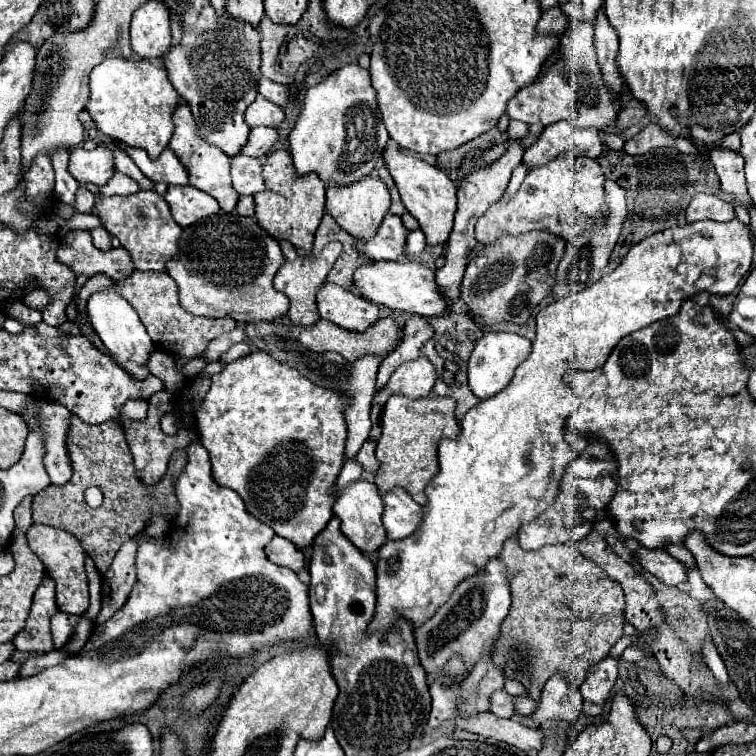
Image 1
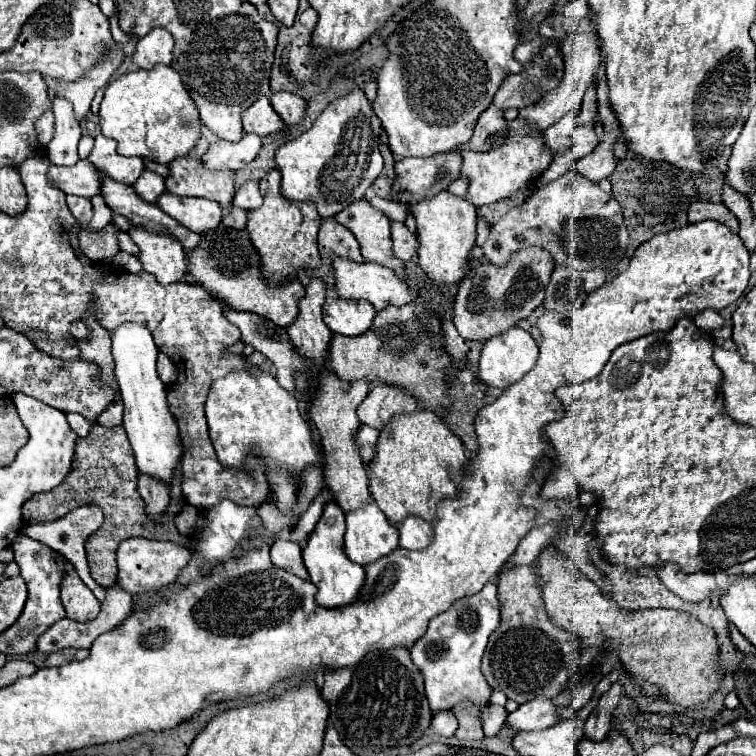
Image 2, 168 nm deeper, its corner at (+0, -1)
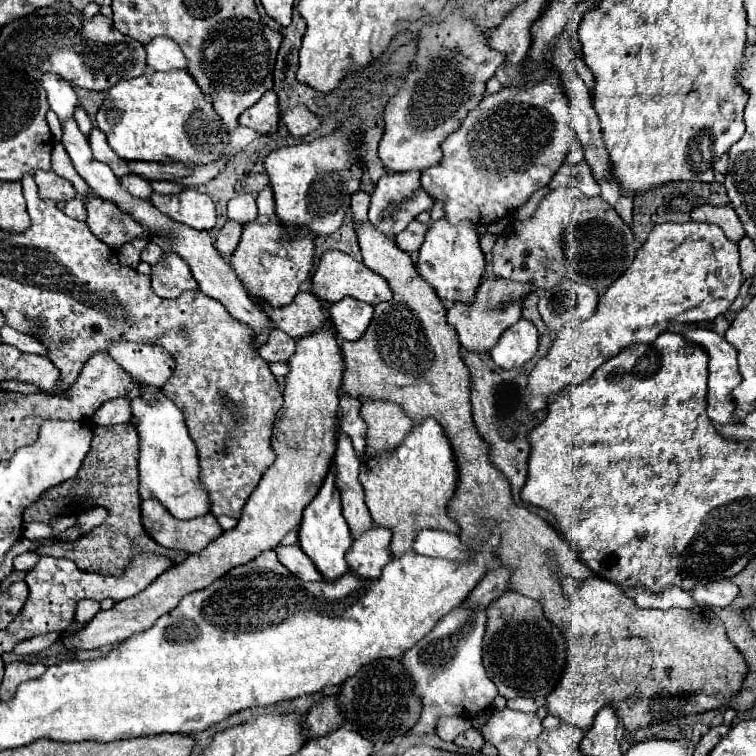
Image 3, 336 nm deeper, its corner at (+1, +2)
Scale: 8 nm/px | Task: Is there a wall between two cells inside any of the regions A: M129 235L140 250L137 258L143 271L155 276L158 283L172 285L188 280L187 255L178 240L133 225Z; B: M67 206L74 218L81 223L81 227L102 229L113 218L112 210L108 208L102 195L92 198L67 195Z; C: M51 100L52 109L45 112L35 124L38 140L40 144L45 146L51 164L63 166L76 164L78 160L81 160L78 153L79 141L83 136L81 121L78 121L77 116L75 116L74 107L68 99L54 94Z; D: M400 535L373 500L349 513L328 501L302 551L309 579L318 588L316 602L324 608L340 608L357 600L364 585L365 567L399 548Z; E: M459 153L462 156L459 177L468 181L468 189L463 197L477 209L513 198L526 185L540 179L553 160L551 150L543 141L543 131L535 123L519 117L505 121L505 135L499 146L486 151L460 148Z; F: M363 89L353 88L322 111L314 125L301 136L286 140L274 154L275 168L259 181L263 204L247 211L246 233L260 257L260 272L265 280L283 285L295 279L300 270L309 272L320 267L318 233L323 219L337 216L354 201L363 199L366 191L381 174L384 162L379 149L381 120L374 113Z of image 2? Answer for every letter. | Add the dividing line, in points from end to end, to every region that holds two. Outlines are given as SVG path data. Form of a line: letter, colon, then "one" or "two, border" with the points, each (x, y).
A: one
B: two, border (89, 198), (92, 217), (86, 224), (87, 226)
C: two, border (52, 108), (55, 119), (54, 131), (53, 136), (45, 146)
D: two, border (345, 513), (346, 527), (343, 536), (343, 551), (350, 559), (364, 567)
E: one
F: two, border (275, 166), (280, 175), (281, 194), (290, 201), (312, 202), (322, 219)

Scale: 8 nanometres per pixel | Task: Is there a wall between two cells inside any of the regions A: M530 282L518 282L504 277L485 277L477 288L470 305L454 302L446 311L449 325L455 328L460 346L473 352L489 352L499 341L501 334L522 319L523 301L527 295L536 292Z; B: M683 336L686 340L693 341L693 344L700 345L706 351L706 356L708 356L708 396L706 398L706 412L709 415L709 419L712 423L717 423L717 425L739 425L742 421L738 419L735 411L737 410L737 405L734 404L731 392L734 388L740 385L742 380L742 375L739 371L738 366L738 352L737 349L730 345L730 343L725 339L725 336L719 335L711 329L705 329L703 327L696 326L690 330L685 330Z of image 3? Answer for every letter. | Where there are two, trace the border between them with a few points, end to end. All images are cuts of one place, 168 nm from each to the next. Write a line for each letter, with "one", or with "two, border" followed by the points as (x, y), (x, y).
A: one
B: one

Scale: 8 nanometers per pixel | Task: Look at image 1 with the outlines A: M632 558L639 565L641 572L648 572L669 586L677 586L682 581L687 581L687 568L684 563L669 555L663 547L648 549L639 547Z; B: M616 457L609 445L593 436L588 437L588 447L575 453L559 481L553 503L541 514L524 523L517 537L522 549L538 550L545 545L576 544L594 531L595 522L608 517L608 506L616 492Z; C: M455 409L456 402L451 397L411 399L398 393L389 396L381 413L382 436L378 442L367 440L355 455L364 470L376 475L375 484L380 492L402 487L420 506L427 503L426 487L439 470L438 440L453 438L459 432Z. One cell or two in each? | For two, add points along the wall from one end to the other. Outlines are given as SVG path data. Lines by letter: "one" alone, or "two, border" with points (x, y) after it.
A: one
B: one
C: two, border (376, 442), (374, 453), (379, 461), (377, 474)

